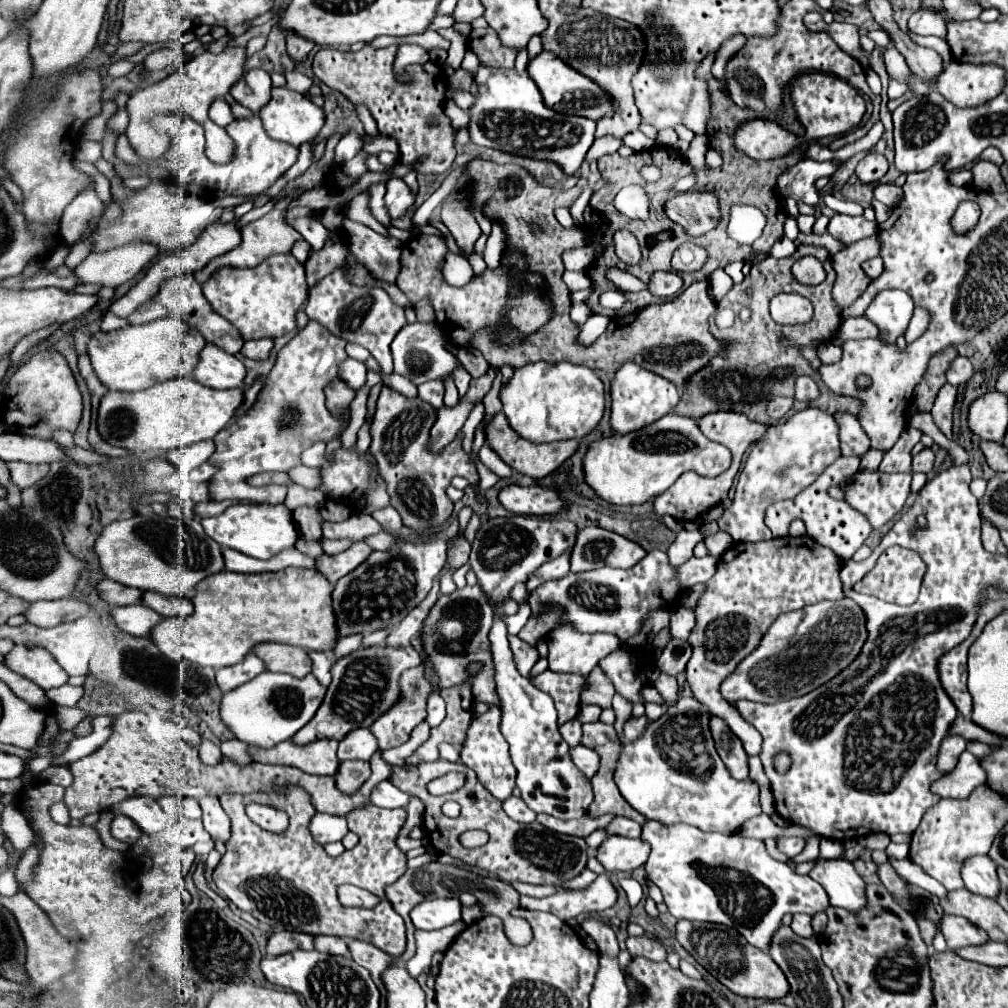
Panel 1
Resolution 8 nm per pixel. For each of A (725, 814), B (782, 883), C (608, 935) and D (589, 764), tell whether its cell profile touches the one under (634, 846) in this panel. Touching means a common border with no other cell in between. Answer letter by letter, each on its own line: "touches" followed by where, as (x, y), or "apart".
A: apart
B: touches (650, 848)
C: apart
D: apart

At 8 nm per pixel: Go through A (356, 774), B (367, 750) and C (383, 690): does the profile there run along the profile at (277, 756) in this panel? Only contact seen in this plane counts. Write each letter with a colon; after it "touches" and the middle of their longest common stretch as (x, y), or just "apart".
A: touches (337, 768)
B: touches (336, 752)
C: touches (313, 741)

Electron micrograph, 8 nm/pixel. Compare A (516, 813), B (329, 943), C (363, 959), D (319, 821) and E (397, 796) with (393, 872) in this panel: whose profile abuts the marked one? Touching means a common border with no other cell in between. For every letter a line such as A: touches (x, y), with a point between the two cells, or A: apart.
A: apart
B: touches (333, 935)
C: touches (373, 945)
D: touches (310, 834)
E: touches (385, 807)

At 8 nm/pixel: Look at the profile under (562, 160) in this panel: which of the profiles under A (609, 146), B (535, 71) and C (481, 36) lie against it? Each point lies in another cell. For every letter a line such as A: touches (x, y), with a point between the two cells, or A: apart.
A: touches (588, 149)
B: touches (551, 107)
C: touches (495, 67)

